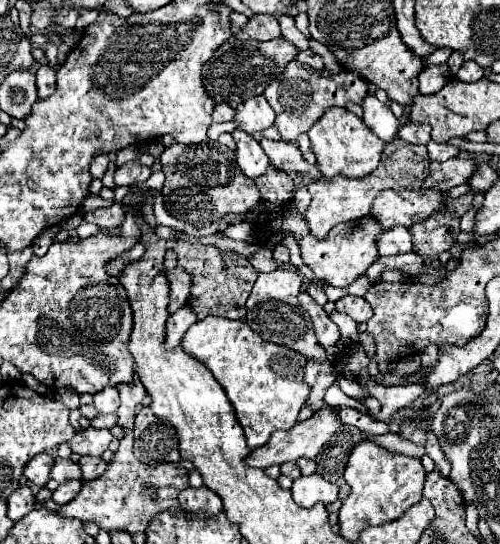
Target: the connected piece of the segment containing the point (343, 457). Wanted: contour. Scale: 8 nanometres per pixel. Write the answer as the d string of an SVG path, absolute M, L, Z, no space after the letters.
M342 426L332 440L328 442L328 446L322 448L320 456L316 458L318 462L318 470L316 474L320 474L322 478L326 478L328 482L336 484L340 488L340 498L344 500L350 494L350 486L344 480L344 466L348 462L348 456L352 452L352 448L364 438L362 430L358 430L356 426Z

